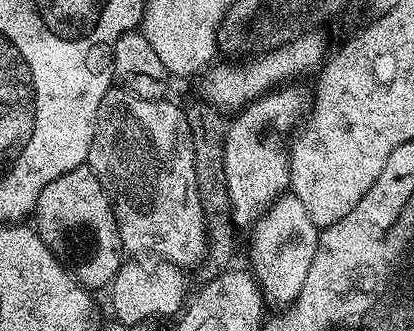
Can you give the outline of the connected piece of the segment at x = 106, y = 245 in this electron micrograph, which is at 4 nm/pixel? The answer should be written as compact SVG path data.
M86 164L58 176L58 180L50 180L50 184L42 188L34 211L35 218L34 229L46 248L50 248L50 252L64 265L73 280L85 290L96 292L99 286L107 287L120 271L122 247L112 203L109 202L108 193L102 188L98 176L94 176L94 172Z

